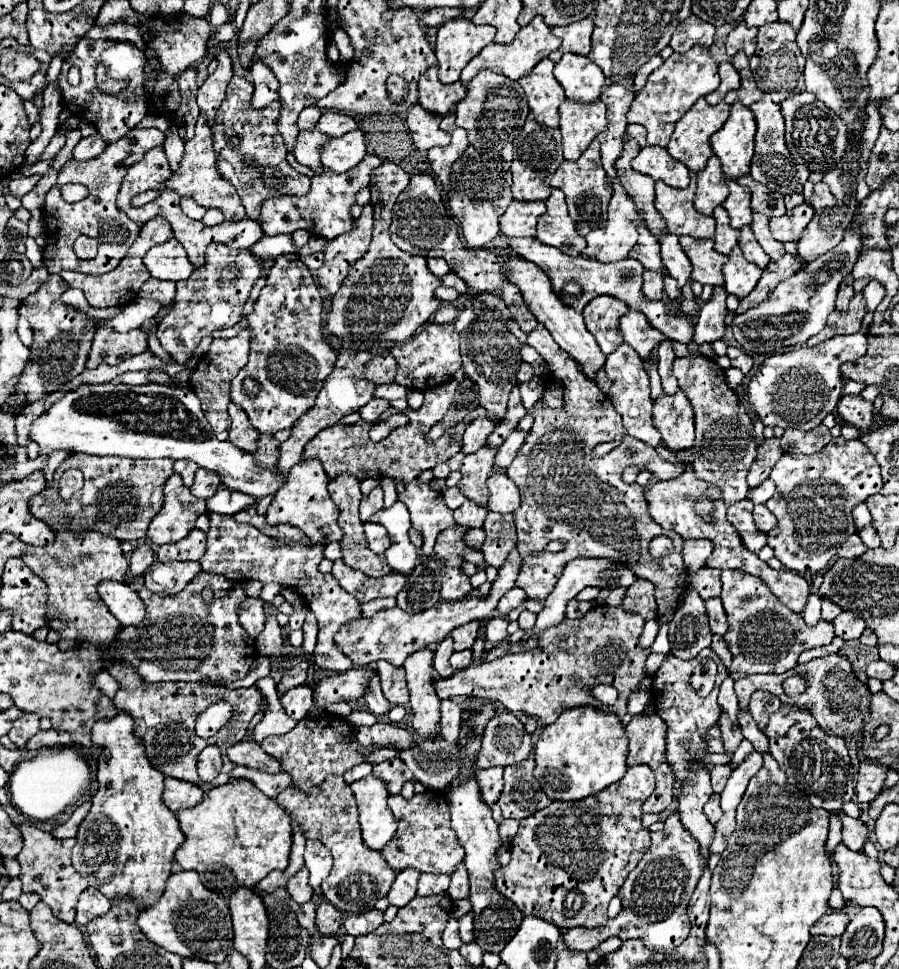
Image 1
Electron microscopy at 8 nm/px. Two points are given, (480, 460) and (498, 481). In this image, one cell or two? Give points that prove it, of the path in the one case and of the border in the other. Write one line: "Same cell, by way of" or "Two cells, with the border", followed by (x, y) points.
Two cells, with the border (488, 508), (489, 491), (487, 490), (487, 480), (488, 477), (490, 477), (490, 475), (493, 473), (493, 470), (496, 469)

